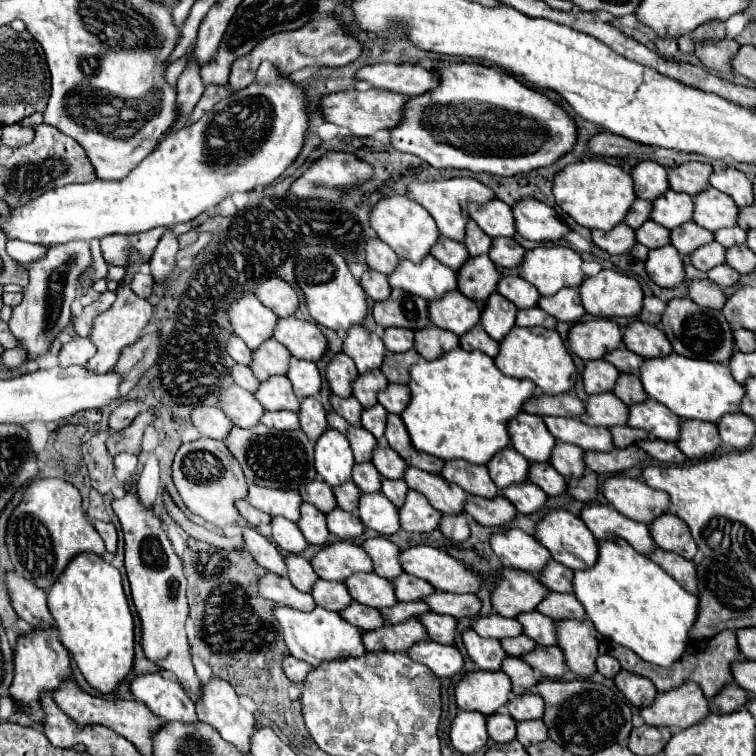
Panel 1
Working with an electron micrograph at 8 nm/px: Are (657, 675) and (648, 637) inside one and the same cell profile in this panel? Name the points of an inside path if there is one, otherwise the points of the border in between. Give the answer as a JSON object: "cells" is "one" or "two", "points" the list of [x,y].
{"cells":"two","points":[[622,647],[629,648],[629,651],[636,652],[636,654],[646,662],[657,664],[657,667],[672,667],[678,660],[680,660],[681,657]]}

